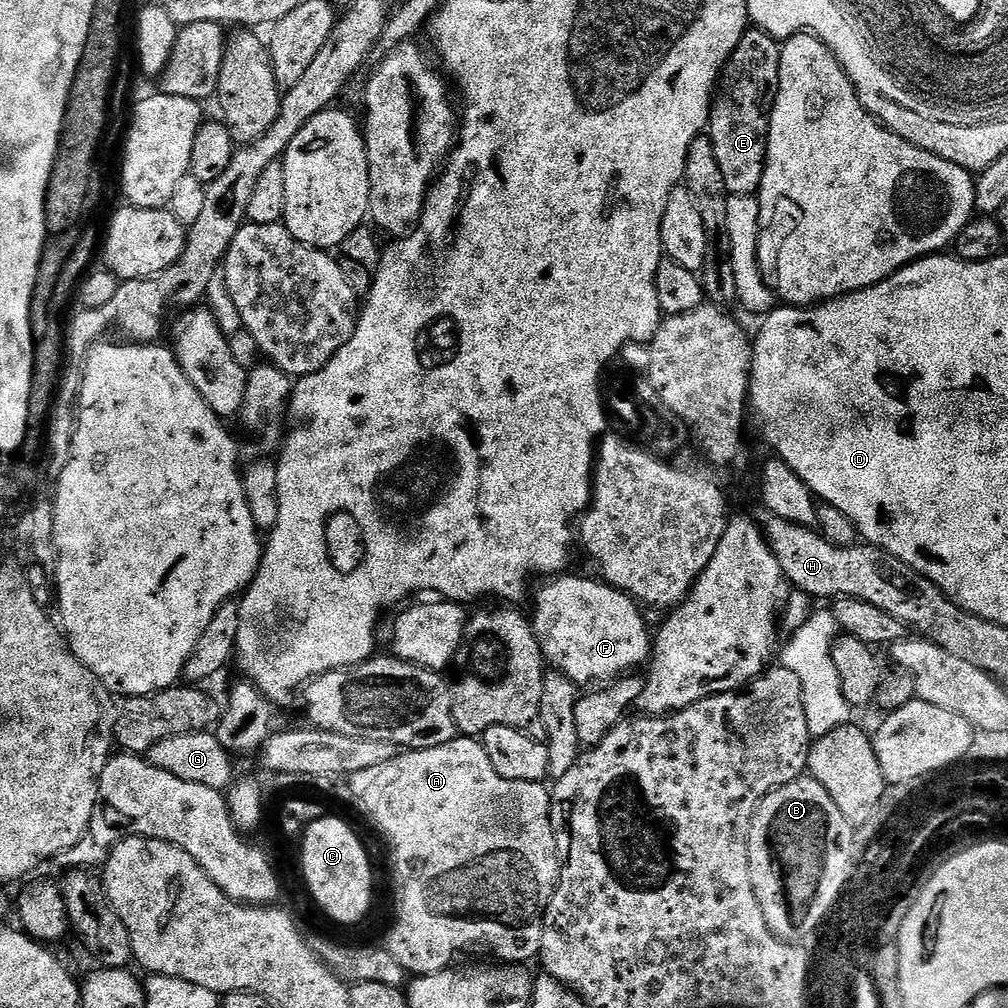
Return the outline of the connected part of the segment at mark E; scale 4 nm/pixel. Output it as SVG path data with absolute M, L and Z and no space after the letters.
M755 26L749 27L738 46L734 46L729 54L728 61L720 70L720 79L716 81L706 132L712 142L714 158L718 160L718 170L722 172L722 182L733 196L756 196L760 191L764 163L768 157L768 127L778 90L780 50L781 45L773 36Z

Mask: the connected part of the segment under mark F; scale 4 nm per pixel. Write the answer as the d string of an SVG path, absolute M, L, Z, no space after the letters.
M568 575L541 583L544 585L537 590L536 605L530 611L532 632L545 661L576 686L595 680L612 682L640 663L641 667L650 656L650 632L648 636L637 601L599 579Z

